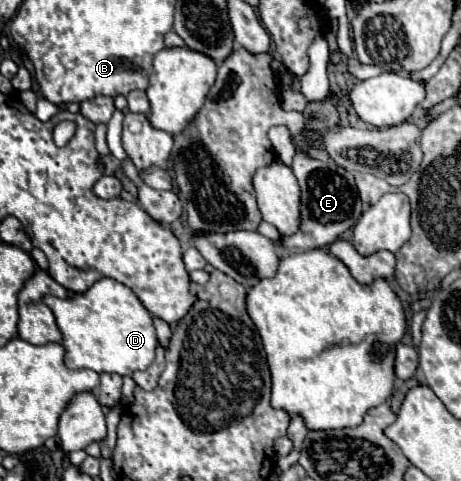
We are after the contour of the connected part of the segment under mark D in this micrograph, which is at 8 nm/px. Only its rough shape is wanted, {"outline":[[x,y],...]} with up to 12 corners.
{"outline":[[102,278],[46,296],[68,368],[130,376],[154,362],[154,320]]}

